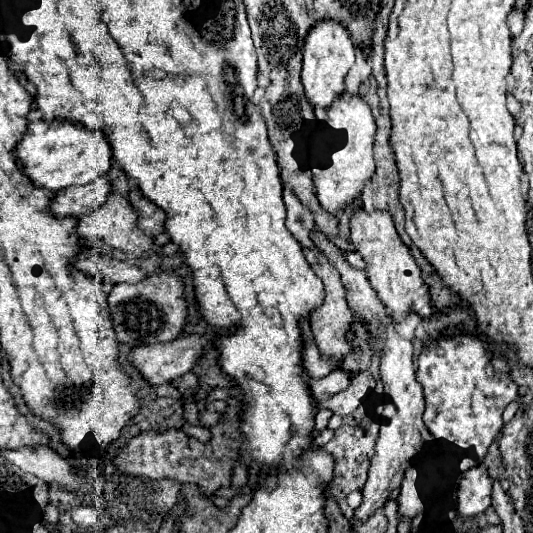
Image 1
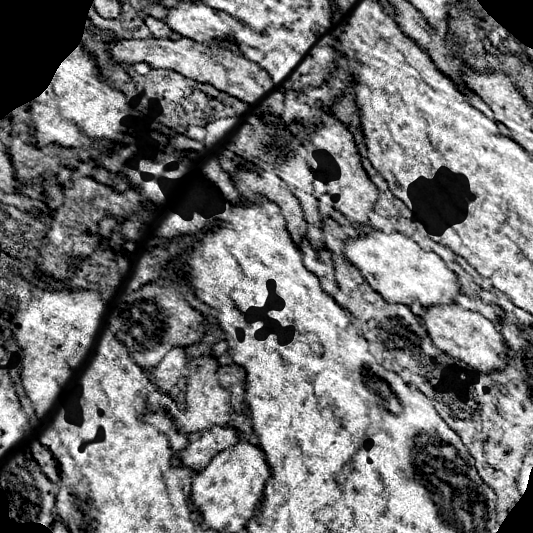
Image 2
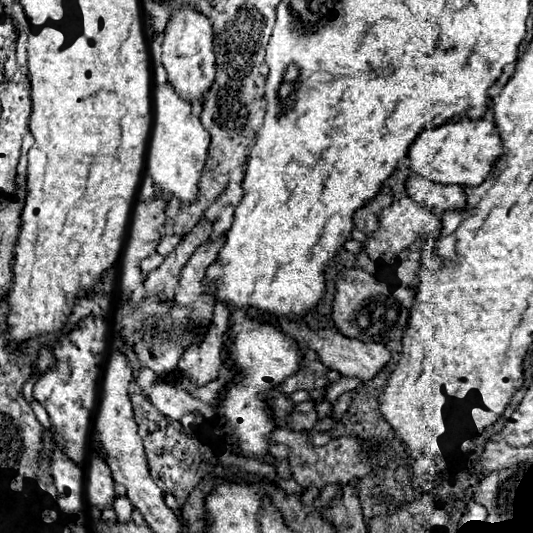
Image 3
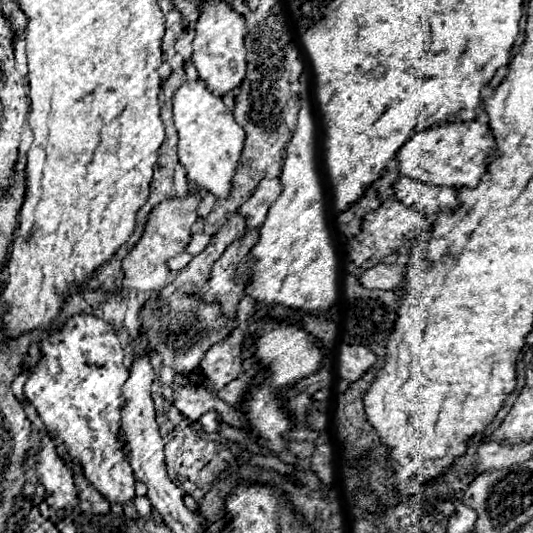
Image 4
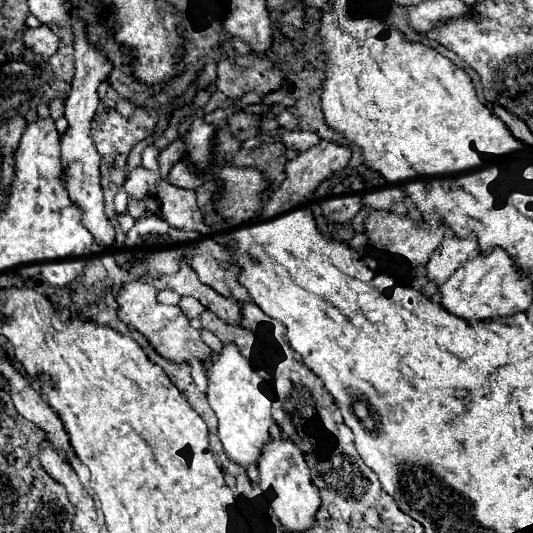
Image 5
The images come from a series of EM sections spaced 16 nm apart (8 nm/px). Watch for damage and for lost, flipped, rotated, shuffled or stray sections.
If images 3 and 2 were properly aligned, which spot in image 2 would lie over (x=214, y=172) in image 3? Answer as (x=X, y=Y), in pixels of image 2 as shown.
(x=358, y=284)

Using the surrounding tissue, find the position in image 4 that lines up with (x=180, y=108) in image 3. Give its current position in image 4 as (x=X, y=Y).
(x=213, y=107)

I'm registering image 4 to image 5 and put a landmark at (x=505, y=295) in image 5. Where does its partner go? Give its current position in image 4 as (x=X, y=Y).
(x=462, y=140)

